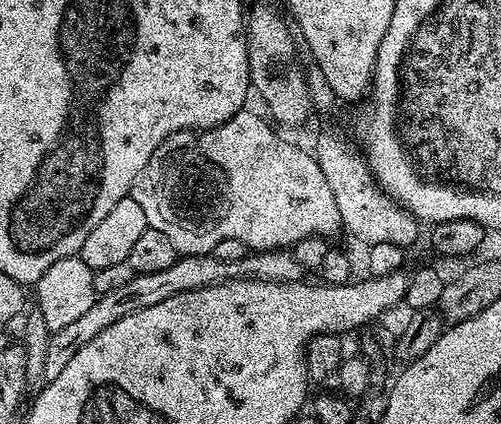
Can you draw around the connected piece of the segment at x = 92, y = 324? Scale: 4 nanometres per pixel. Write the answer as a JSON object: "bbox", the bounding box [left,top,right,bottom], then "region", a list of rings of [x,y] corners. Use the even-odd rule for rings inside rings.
{"bbox":[44,250,305,382],"region":[[[272,250],[269,252],[252,251],[240,261],[222,261],[212,254],[206,256],[180,255],[166,270],[152,272],[136,272],[129,282],[121,287],[109,290],[109,294],[95,297],[93,306],[82,317],[77,318],[71,325],[50,333],[44,365],[45,382],[52,381],[65,370],[66,363],[77,354],[77,350],[87,342],[93,342],[101,330],[113,326],[113,322],[121,322],[128,314],[137,314],[137,310],[145,310],[145,306],[157,306],[157,302],[165,302],[165,298],[173,298],[173,294],[185,294],[189,290],[201,290],[205,286],[224,284],[226,280],[246,278],[248,280],[272,280],[273,282],[289,282],[299,280],[305,269],[299,265],[297,258],[287,250]]]}

